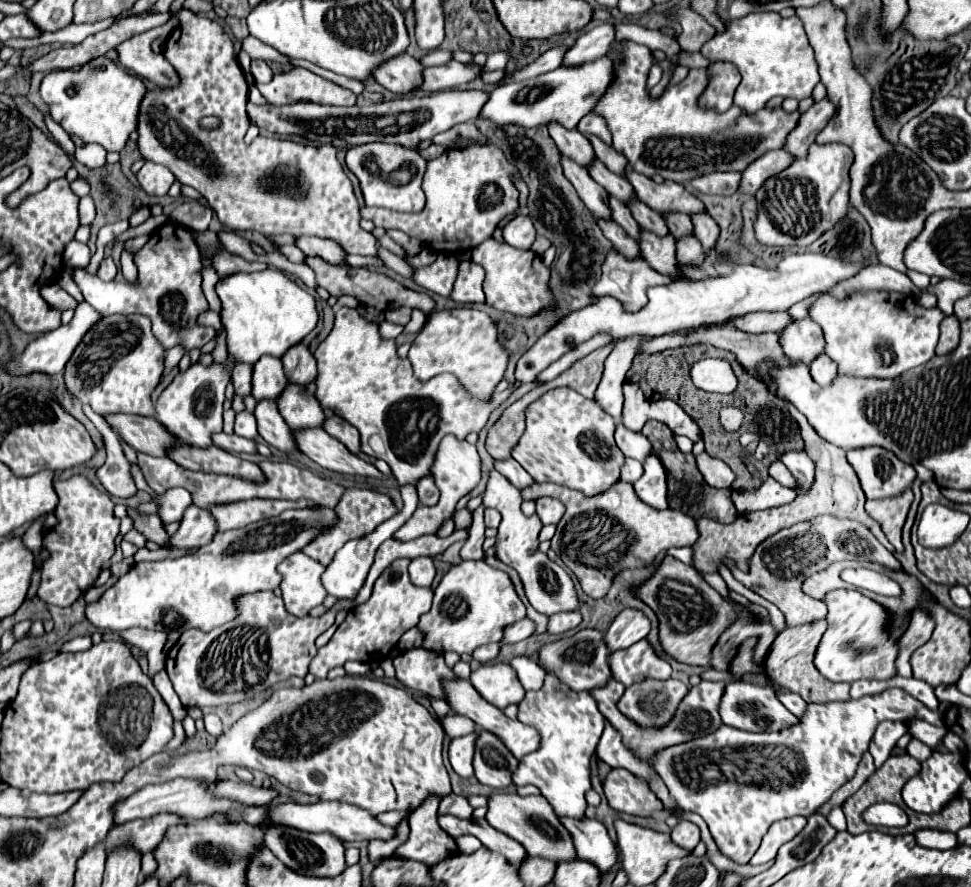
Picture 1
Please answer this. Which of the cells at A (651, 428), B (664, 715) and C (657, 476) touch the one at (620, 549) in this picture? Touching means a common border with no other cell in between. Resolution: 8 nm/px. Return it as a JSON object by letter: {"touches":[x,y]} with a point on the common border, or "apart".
{"A":{"touches":[690,516]},"B":"apart","C":{"touches":[645,502]}}

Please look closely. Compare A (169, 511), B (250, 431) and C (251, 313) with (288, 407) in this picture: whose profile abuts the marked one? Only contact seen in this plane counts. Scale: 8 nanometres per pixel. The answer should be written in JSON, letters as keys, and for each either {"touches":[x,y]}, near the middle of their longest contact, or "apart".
{"A":"apart","B":"apart","C":"apart"}

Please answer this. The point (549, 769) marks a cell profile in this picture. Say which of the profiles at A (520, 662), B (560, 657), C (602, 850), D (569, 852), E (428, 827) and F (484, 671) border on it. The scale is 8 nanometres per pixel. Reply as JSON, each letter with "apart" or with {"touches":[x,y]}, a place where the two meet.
{"A":{"touches":[537,689]},"B":{"touches":[567,684]},"C":{"touches":[572,817]},"D":{"touches":[549,804]},"E":"apart","F":{"touches":[522,698]}}

